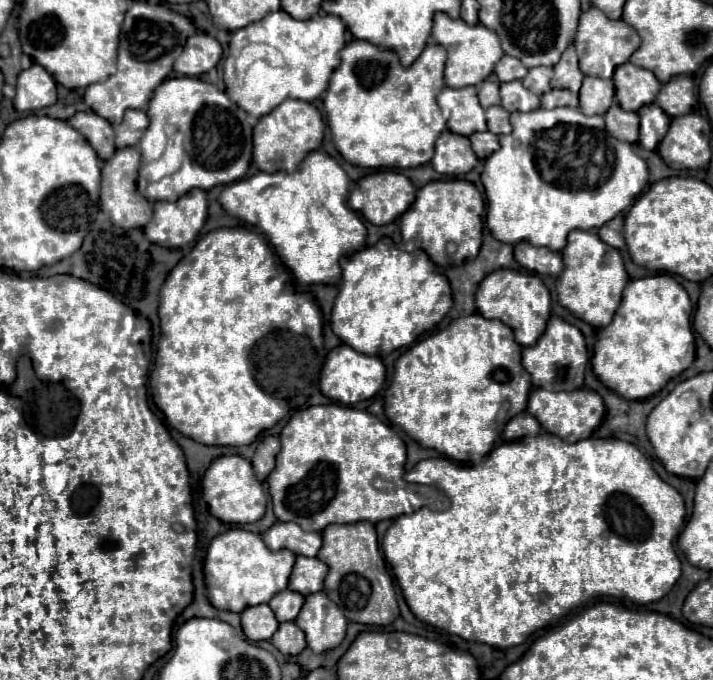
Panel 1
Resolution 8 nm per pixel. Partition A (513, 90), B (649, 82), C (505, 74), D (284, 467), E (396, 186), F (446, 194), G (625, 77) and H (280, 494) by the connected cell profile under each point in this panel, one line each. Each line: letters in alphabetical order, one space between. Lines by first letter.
A
B G
C
D H
E
F

